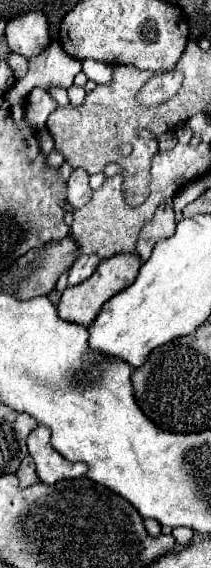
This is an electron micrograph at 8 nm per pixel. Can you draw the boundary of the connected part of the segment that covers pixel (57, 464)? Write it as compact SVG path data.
M38 426L28 436L28 450L36 462L36 474L46 484L56 484L66 478L82 478L88 470L84 462L70 462L50 446L50 430Z

